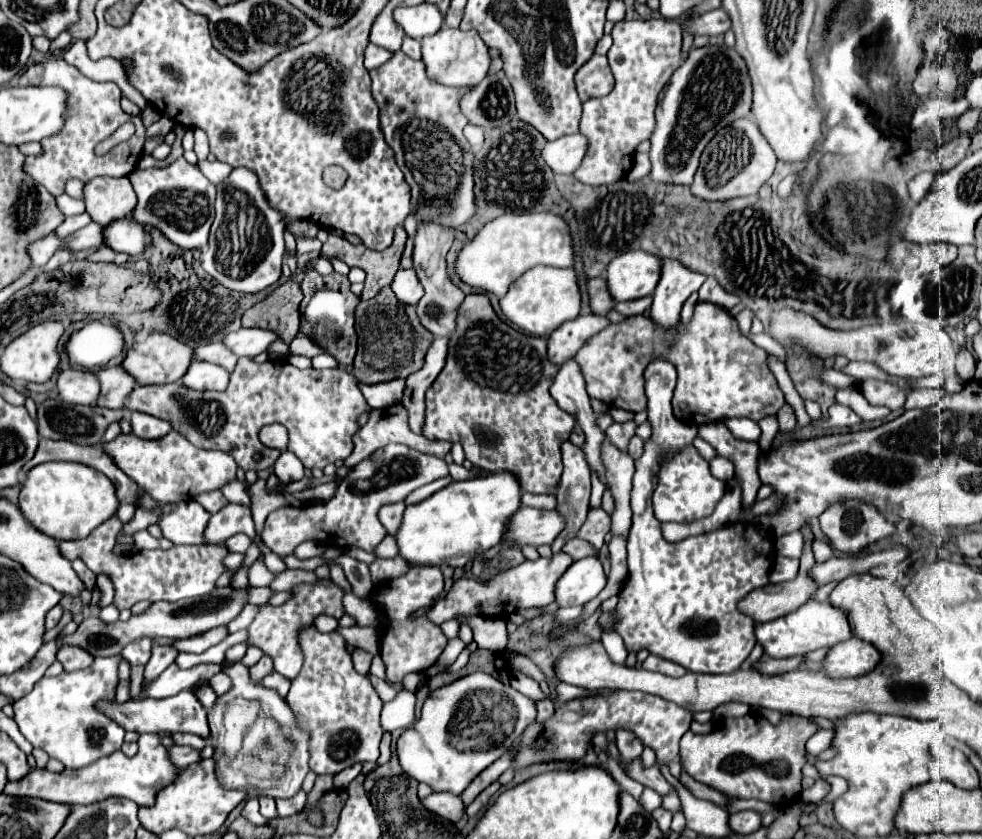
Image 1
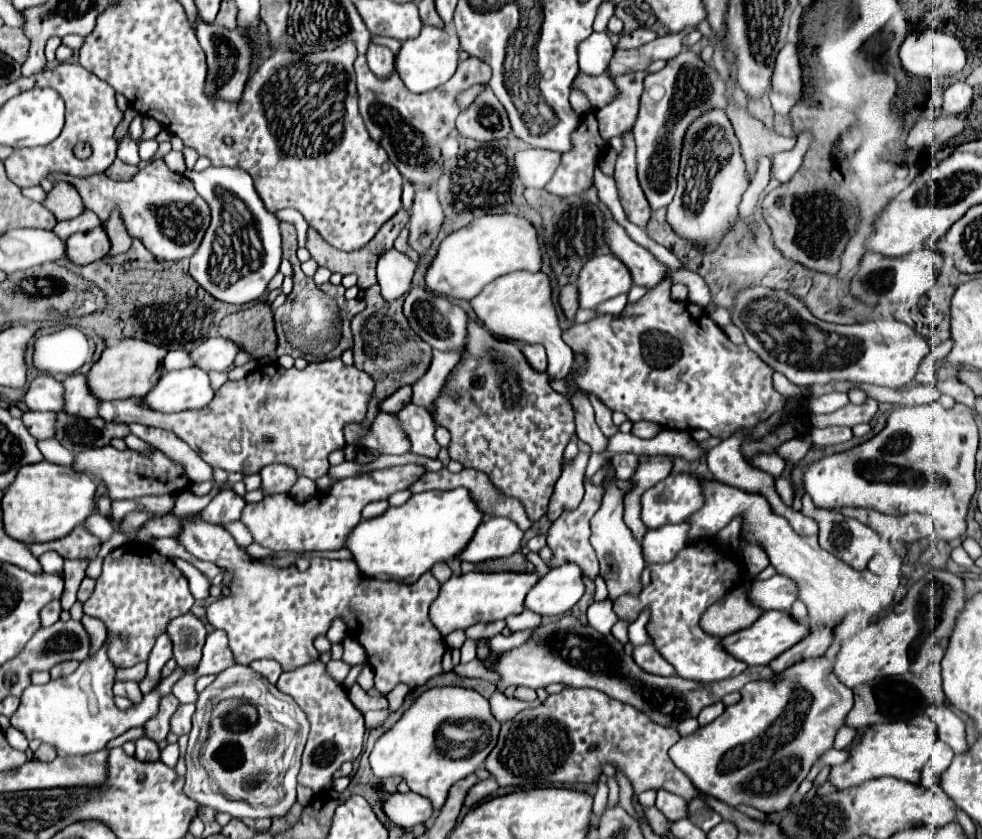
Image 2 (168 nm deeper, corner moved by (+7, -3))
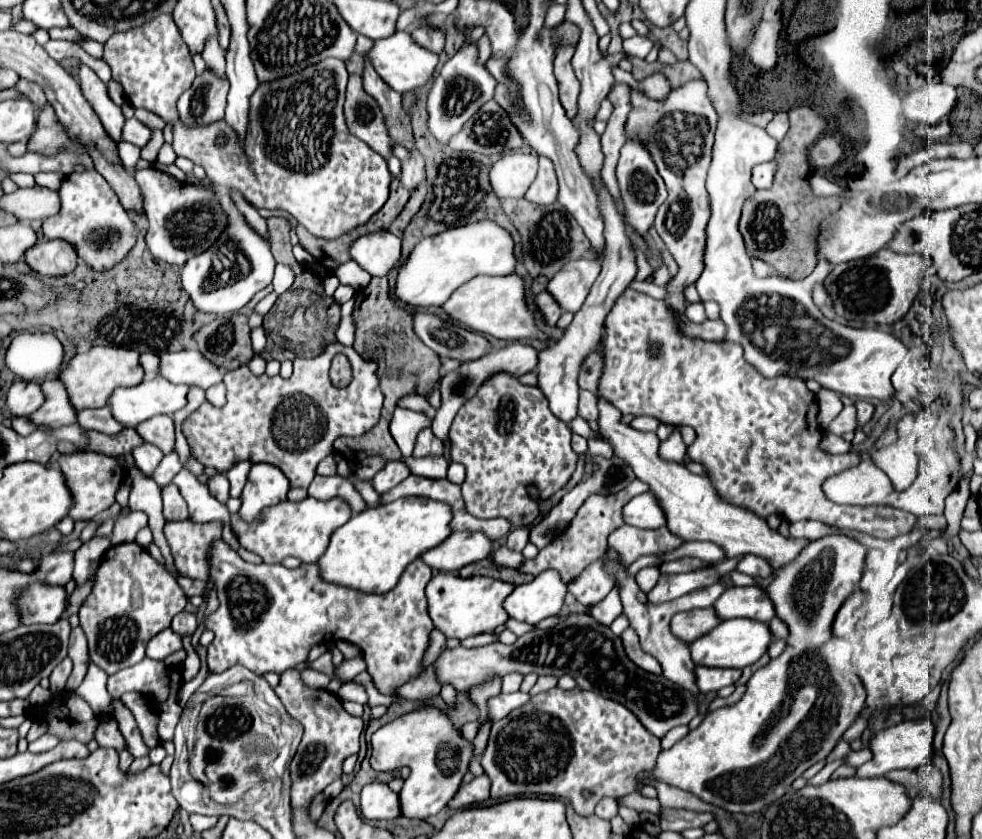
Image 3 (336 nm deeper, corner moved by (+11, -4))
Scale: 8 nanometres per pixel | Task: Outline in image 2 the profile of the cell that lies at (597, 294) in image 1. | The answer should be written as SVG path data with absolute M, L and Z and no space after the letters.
M576 285L562 287L562 291L560 291L560 305L562 305L562 309L564 309L568 319L576 317L576 311L578 311L578 287Z

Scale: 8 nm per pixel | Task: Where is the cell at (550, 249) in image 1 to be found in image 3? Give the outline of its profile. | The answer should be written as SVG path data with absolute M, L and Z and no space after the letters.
M480 220L476 224L458 226L446 232L440 232L430 238L422 238L406 258L406 262L398 268L394 296L410 304L412 308L428 308L440 306L456 286L468 282L474 276L506 276L512 274L516 266L514 258L514 242L504 228L496 222Z

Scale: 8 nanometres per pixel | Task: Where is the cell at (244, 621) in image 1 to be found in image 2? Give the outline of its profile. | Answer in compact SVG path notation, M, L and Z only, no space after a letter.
M108 641L86 661L80 663L80 667L60 679L50 679L46 685L30 685L20 699L20 707L10 717L10 723L14 729L24 733L28 741L38 739L42 743L52 745L58 751L58 757L80 757L90 755L96 751L102 751L108 747L108 743L116 737L120 737L130 727L144 725L148 719L158 715L160 699L172 693L174 683L186 675L184 667L176 667L172 675L164 677L156 689L152 689L142 703L130 709L118 709L114 703L114 677L116 667L112 659L108 657Z

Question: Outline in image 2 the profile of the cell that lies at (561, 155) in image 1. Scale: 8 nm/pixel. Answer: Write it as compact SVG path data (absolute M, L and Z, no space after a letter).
M526 149L516 155L516 173L526 187L544 187L556 173L562 155L548 149Z

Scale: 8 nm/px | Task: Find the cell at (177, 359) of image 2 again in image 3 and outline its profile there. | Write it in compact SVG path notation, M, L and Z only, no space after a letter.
M152 352L140 354L140 364L142 364L142 368L144 368L144 376L146 376L146 378L152 378L152 376L158 372L158 362L160 362L160 358L154 356Z

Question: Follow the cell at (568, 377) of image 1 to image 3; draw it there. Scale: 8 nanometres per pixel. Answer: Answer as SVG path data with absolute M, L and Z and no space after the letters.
M516 274L476 276L466 284L462 284L460 288L456 288L452 296L442 304L442 308L448 316L452 316L462 326L468 326L486 336L494 336L502 340L518 340L518 336L548 340L548 336L536 328L534 316L528 312L528 306L524 302L524 280Z

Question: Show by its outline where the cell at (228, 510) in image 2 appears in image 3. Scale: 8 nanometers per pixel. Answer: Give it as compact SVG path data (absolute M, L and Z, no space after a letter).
M214 474L214 476L210 476L210 480L208 480L208 490L210 490L210 494L212 494L216 500L220 500L222 504L230 498L230 496L228 496L228 488L230 488L230 484L228 484L226 474Z

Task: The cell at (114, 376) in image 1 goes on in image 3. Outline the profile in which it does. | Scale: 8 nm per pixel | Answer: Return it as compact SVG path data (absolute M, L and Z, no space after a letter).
M42 380L42 392L44 392L44 404L34 412L28 414L28 420L40 428L60 428L76 422L76 410L72 410L72 404L68 402L64 386L56 380Z

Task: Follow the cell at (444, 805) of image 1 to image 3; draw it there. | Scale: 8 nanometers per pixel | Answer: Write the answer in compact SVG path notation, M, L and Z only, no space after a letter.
M370 782L362 788L360 794L360 810L364 818L380 818L380 820L392 820L400 816L400 802L398 794L388 788L388 784L382 782Z

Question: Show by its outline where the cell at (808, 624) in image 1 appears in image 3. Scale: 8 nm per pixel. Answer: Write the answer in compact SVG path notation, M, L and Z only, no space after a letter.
M734 618L724 620L716 628L712 628L708 634L700 636L690 644L690 656L692 662L698 666L710 666L710 668L746 668L754 664L772 642L772 634L768 630L768 624L762 622L748 622L746 618Z

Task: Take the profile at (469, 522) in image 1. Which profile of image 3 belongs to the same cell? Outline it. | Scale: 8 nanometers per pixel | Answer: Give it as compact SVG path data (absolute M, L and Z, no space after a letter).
M414 496L378 508L366 508L334 530L328 550L318 560L320 578L358 592L384 594L396 586L408 562L416 560L422 552L438 546L452 534L452 530L448 530L450 518L448 504Z

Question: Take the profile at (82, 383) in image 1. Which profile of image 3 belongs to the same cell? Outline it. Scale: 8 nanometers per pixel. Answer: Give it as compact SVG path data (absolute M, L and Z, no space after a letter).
M18 380L6 392L6 408L12 416L28 416L36 412L44 402L44 394L38 382Z

